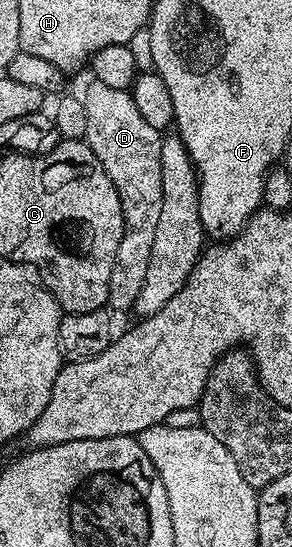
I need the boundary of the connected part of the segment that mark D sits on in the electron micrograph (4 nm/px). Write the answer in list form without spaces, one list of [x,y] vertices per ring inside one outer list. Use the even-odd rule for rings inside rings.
[[[91,81],[81,98],[85,105],[85,117],[89,121],[87,126],[87,146],[93,149],[97,161],[105,169],[109,181],[117,189],[117,197],[121,197],[121,209],[123,210],[123,236],[121,245],[117,249],[117,257],[111,274],[109,285],[109,297],[107,298],[110,310],[130,312],[137,301],[137,295],[141,293],[141,285],[145,285],[145,269],[149,269],[149,253],[153,249],[153,233],[157,221],[161,217],[161,145],[164,136],[153,125],[148,125],[137,105],[133,105],[133,97],[130,91],[113,89],[109,85]]]

